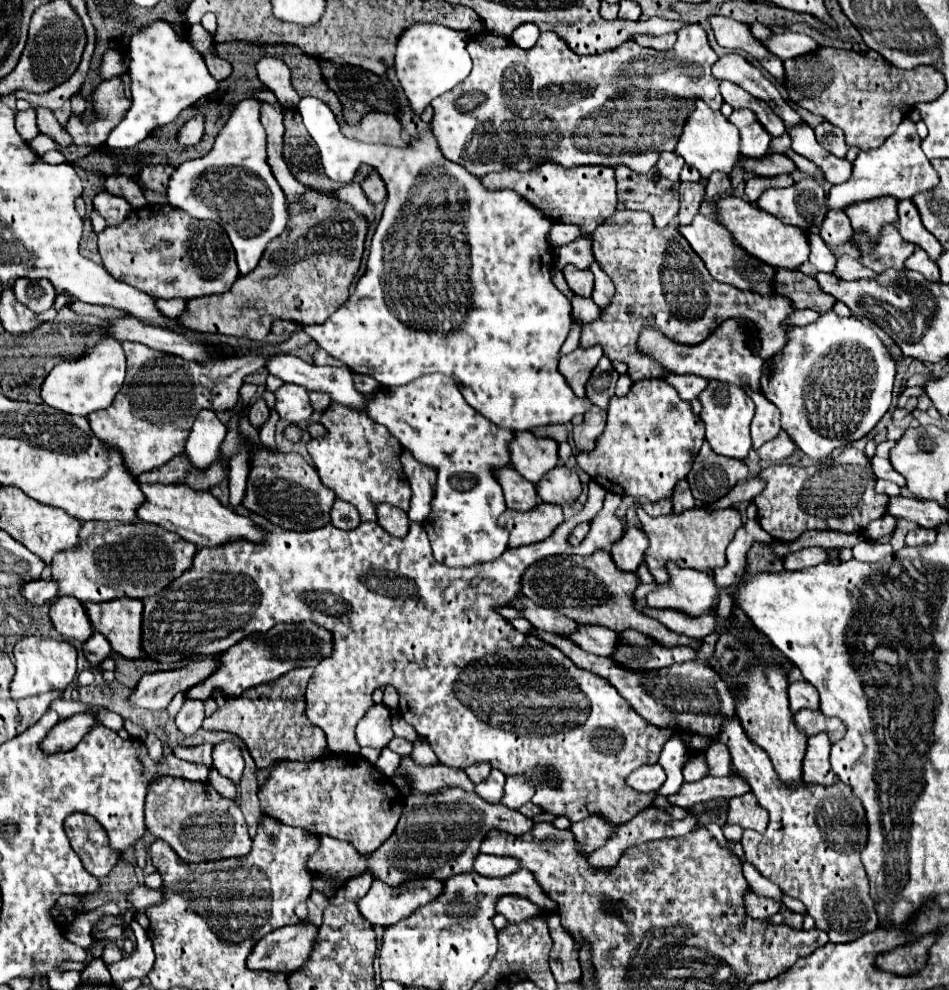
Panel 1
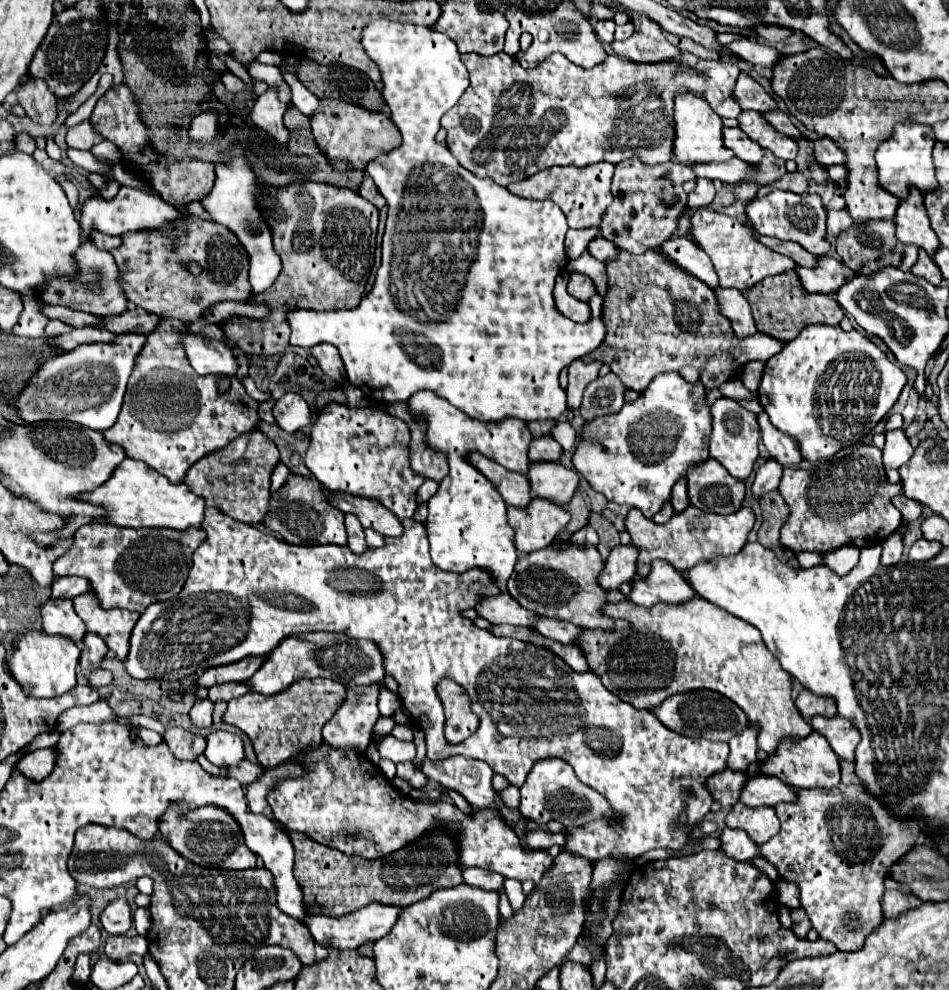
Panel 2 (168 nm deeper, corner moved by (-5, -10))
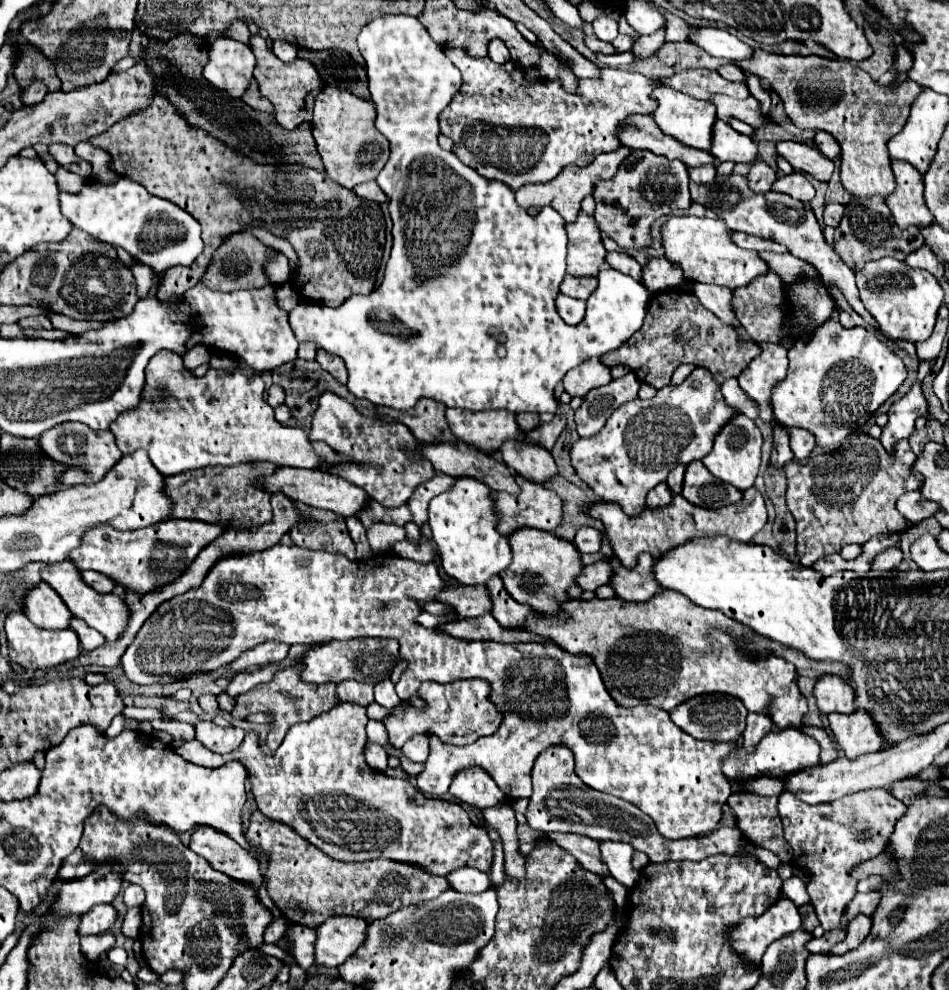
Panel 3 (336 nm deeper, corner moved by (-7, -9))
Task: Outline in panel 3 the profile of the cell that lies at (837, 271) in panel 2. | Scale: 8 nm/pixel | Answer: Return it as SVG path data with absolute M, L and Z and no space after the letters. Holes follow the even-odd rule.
M759 253L759 257L767 263L769 271L773 271L775 275L779 275L779 279L783 279L783 283L793 283L797 277L805 275L805 277L817 277L815 269L809 263L803 263L801 259L795 259L795 255L785 253L785 255L777 255L777 253Z

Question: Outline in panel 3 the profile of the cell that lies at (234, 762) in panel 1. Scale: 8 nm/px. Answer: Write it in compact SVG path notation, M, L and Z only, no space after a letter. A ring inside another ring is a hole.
M199 721L195 725L195 737L213 753L231 753L245 737L241 727L221 727L213 721Z

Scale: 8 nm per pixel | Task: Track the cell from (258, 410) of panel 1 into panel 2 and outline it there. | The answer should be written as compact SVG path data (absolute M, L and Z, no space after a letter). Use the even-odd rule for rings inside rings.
M261 430L247 432L233 440L229 446L203 456L193 468L189 468L185 476L185 484L197 492L197 496L205 496L207 506L219 504L221 512L235 516L245 524L259 524L267 512L269 502L269 476L279 464L279 450L277 444Z

